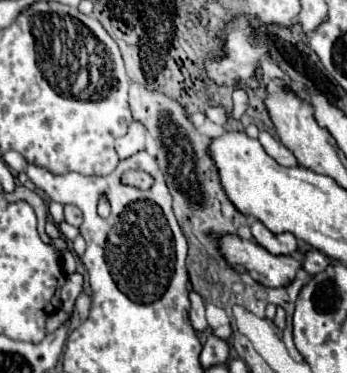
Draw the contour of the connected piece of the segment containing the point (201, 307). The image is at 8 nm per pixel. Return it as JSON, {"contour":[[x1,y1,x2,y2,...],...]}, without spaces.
{"contour":[[189,286,189,300,191,300,191,324,195,330,205,330,207,320,205,320,205,304,201,296]]}

